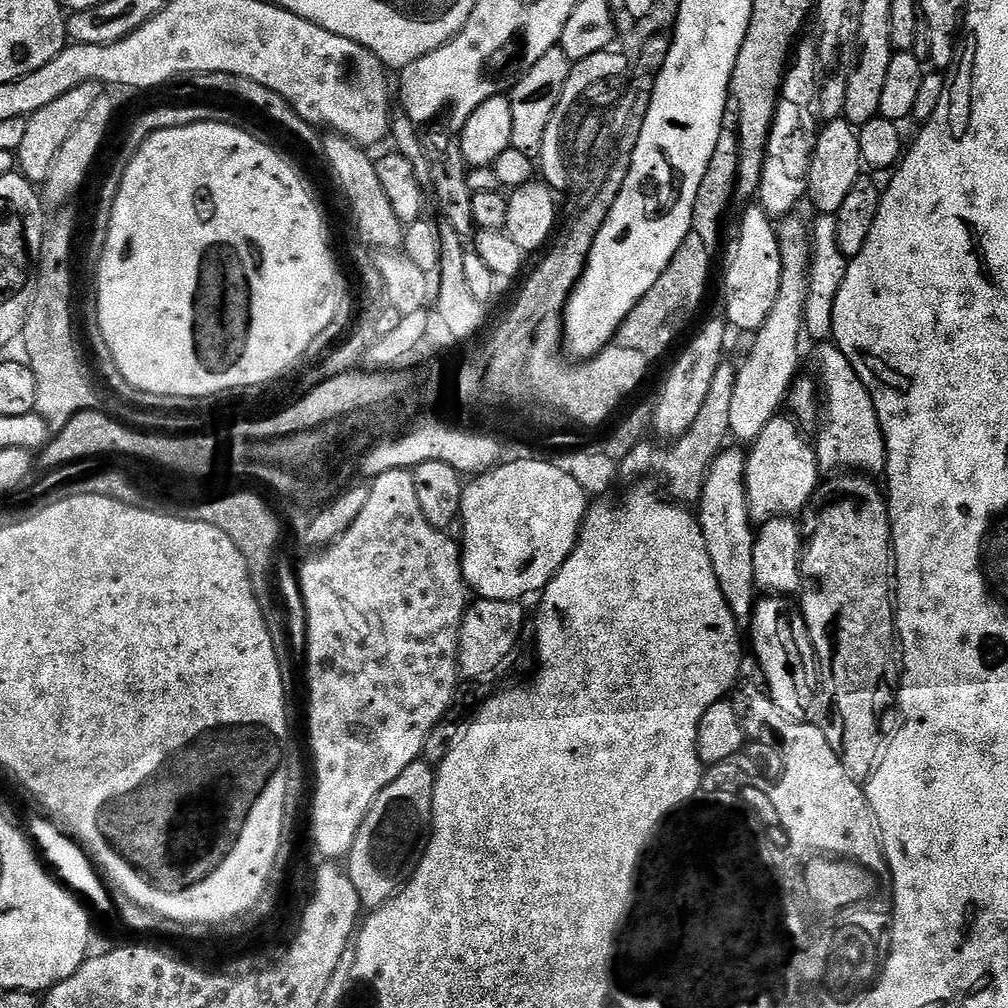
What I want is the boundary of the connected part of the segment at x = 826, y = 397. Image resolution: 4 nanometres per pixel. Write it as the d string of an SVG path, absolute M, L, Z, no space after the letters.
M823 342L815 345L816 349L816 373L815 379L818 381L818 392L822 397L822 423L819 425L820 437L814 440L816 457L819 460L819 467L844 468L840 470L855 470L860 474L883 473L886 468L888 451L884 445L884 435L878 422L878 414L874 410L872 396L866 390L864 383L858 378L854 366L842 354L842 350L837 348L835 343Z

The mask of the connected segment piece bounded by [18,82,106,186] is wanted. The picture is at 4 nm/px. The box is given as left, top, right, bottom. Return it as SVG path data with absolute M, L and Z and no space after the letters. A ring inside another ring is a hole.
M98 82L74 86L74 90L62 94L62 98L57 98L55 102L50 102L50 106L38 110L38 114L27 117L26 134L23 135L18 151L19 175L25 176L33 186L43 185L54 166L54 158L58 158L58 150L62 150L66 138L74 134L74 130L90 114L94 102L98 102L98 98L105 95L105 92L105 85Z

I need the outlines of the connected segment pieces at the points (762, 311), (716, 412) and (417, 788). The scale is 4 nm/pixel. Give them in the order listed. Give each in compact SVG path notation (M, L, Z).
M758 206L743 209L740 220L740 233L736 236L736 245L728 256L728 265L724 268L724 313L723 319L740 332L755 334L764 325L774 302L778 298L778 286L782 282L782 254L777 225L772 217Z
M721 363L714 374L714 382L710 382L710 394L706 394L706 402L702 405L698 418L694 418L694 426L690 426L690 430L686 430L686 434L669 447L672 448L669 452L655 452L648 442L638 443L619 461L622 475L661 476L668 483L667 495L673 501L684 506L692 506L699 501L710 466L730 440L730 401L734 398L738 368L735 363L728 363Z
M423 758L415 760L370 806L358 834L354 838L354 846L346 857L346 871L350 882L354 882L354 890L358 890L358 898L365 909L375 910L381 908L388 900L404 889L404 885L418 870L422 858L426 854L428 837L432 831L432 807L434 806L434 786L436 773L433 765L427 764Z

